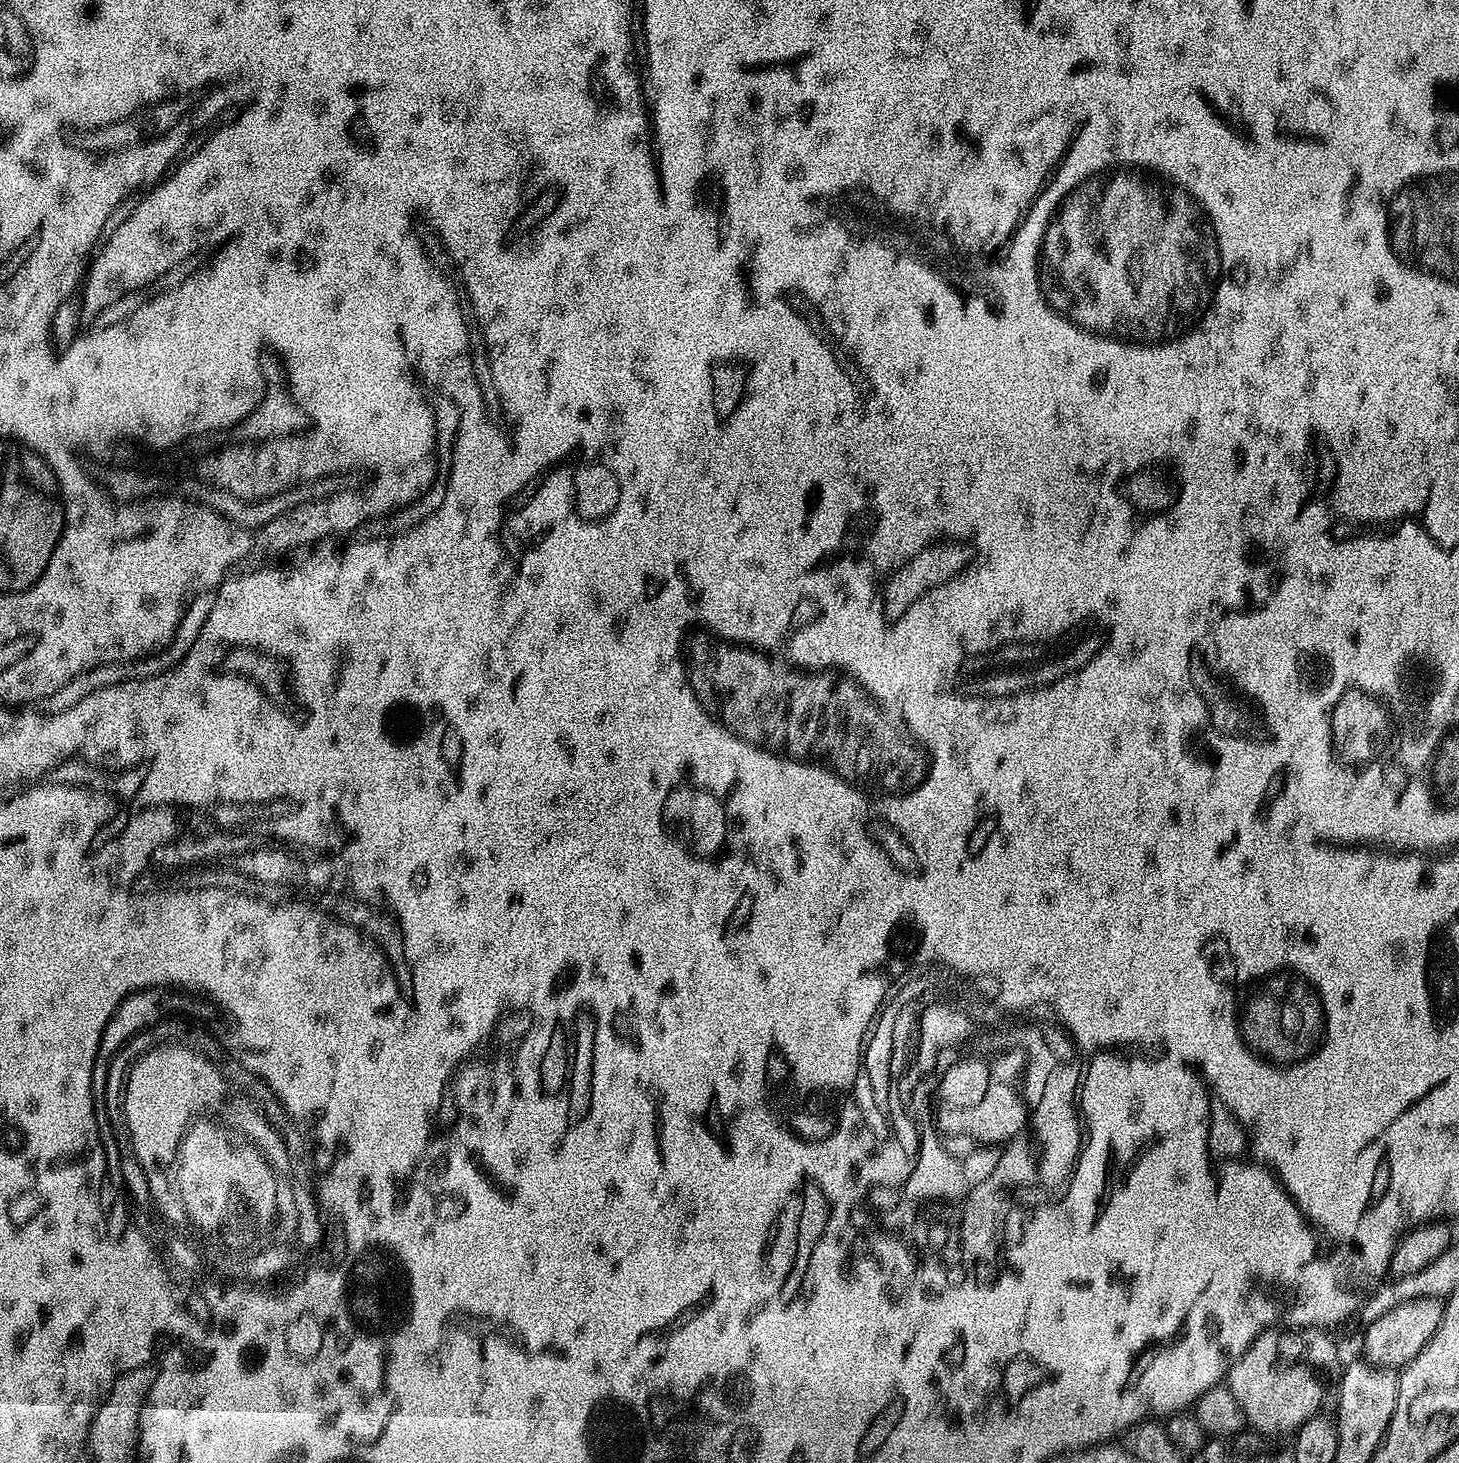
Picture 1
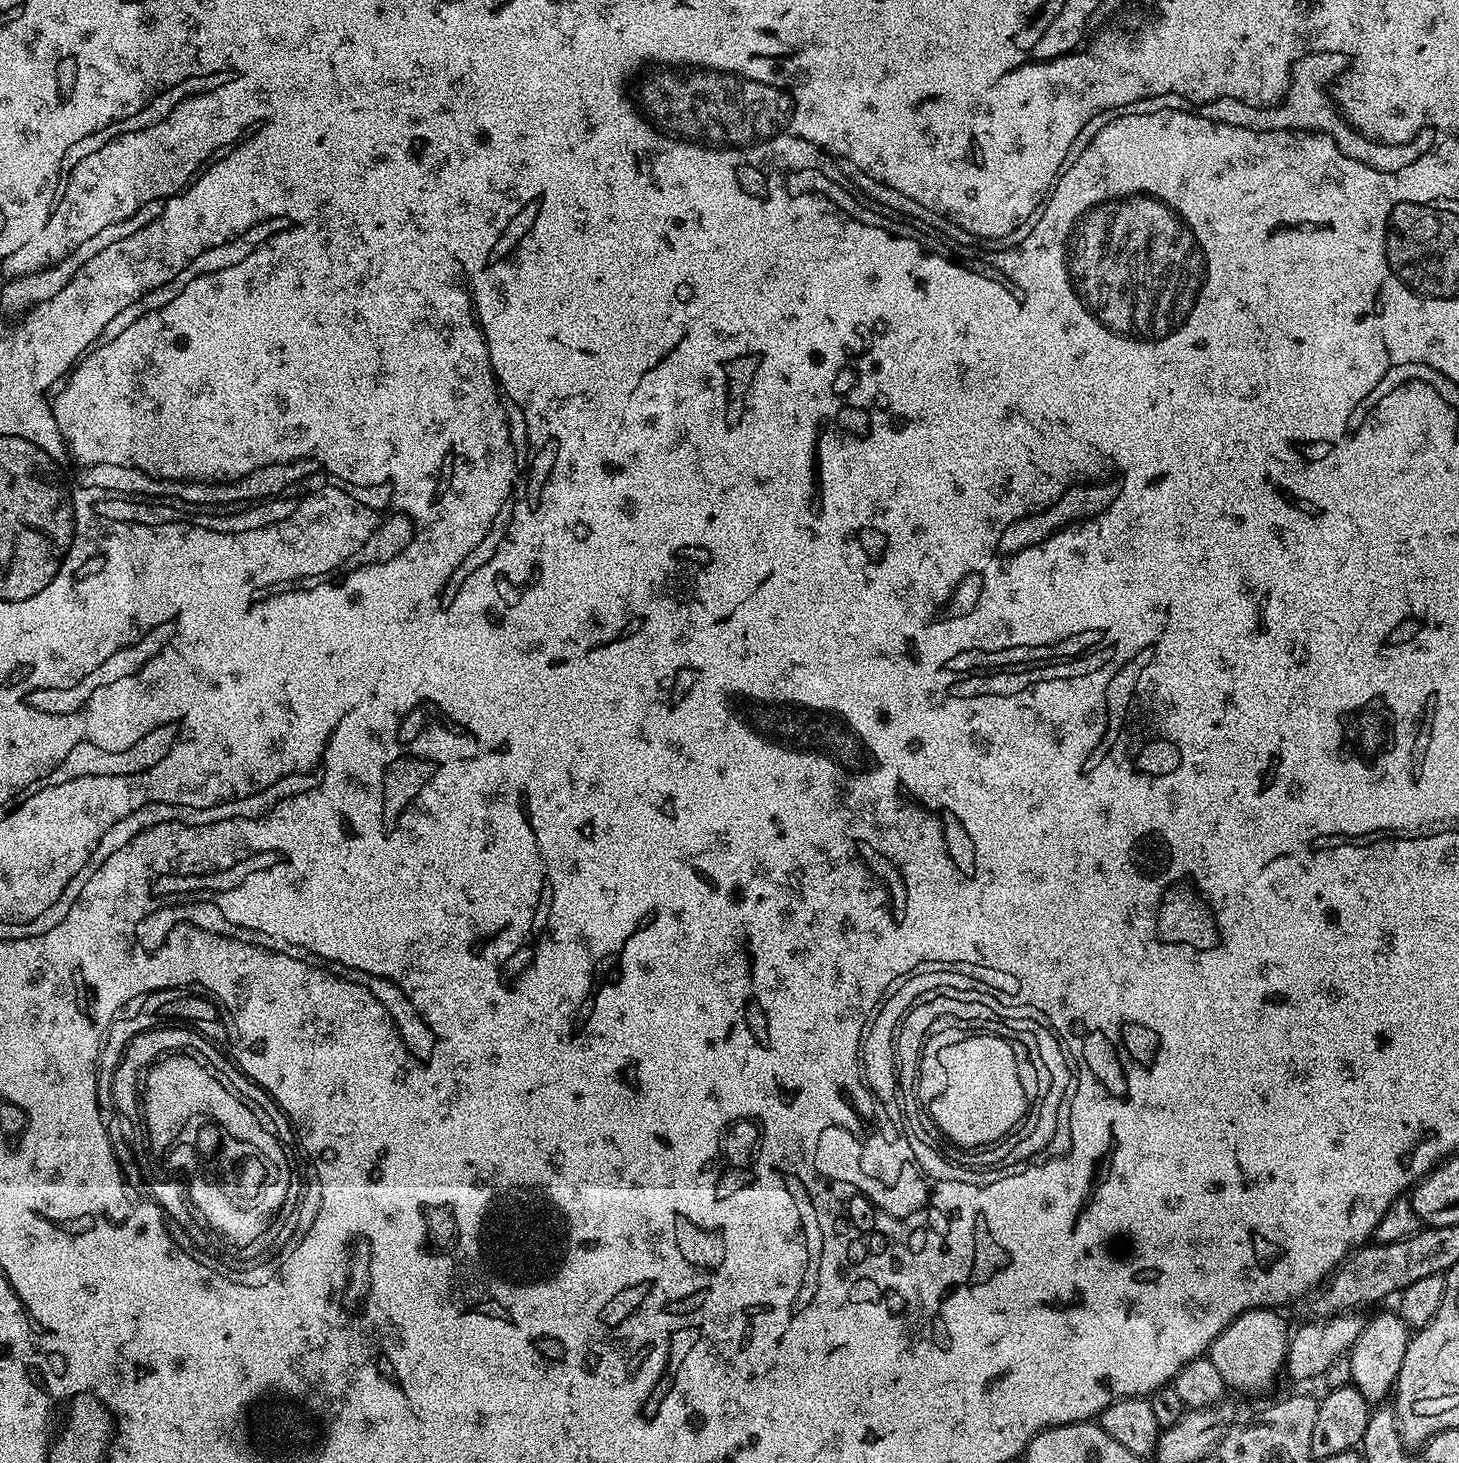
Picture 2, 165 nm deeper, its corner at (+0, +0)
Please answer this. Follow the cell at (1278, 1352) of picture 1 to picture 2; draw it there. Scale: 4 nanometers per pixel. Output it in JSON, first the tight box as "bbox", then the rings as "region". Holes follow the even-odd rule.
{"bbox":[1206,1308,1290,1392],"region":[[[1255,1308],[1249,1312],[1243,1312],[1214,1342],[1209,1346],[1206,1356],[1214,1362],[1214,1367],[1218,1369],[1218,1374],[1222,1374],[1222,1382],[1229,1389],[1236,1392],[1264,1392],[1276,1380],[1279,1372],[1283,1373],[1288,1359],[1288,1341],[1290,1339],[1290,1328],[1284,1325],[1284,1320],[1280,1317],[1279,1311],[1270,1308]]]}

